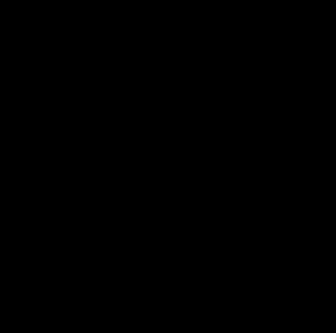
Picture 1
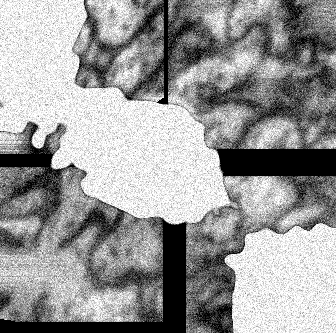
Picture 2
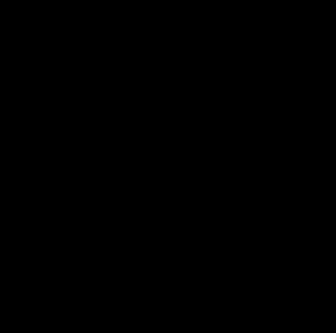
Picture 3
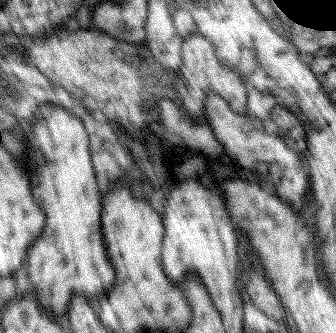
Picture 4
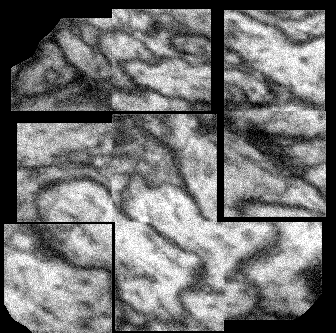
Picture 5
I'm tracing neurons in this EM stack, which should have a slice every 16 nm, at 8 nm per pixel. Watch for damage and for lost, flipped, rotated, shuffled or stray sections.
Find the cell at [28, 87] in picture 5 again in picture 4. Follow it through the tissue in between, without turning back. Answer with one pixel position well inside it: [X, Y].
[126, 21]

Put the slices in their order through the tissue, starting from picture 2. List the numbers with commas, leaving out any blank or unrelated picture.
2, 4, 5

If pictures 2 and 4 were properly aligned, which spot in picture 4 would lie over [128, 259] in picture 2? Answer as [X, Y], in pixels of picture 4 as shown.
[149, 319]

